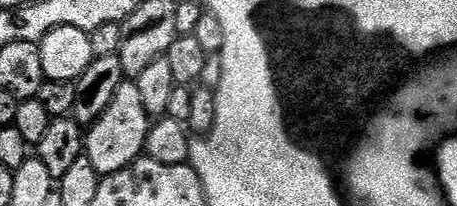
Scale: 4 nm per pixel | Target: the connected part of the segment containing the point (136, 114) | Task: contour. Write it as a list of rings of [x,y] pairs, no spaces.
[[[126,80],[118,88],[118,92],[114,92],[110,108],[106,108],[102,116],[98,116],[93,126],[87,127],[84,148],[90,164],[94,164],[101,176],[117,174],[144,154],[149,125],[150,115],[142,104],[142,95],[138,93],[135,81]]]

